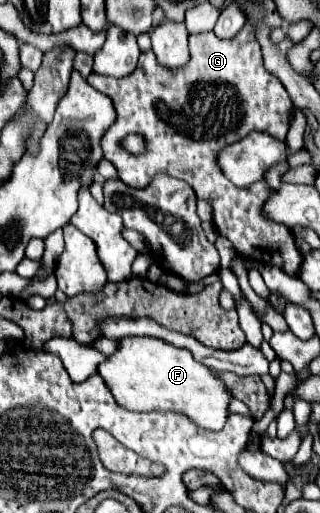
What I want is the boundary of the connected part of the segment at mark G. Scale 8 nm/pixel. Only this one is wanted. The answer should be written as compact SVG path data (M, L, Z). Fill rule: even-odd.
M249 21L233 39L219 39L215 33L189 35L189 47L191 47L191 59L183 69L163 69L155 61L155 53L145 51L139 57L137 69L127 77L117 79L117 77L99 75L99 73L91 73L87 77L89 85L93 85L97 91L111 97L117 111L115 125L101 139L103 153L117 167L119 179L131 187L147 187L153 181L153 177L159 173L167 173L175 179L187 181L197 193L197 199L205 199L213 207L213 221L217 231L233 243L235 251L241 257L275 265L283 269L287 275L299 277L299 265L303 263L303 255L299 253L295 245L293 231L275 221L267 221L261 211L267 197L271 197L273 189L265 181L257 181L255 185L249 185L249 187L231 185L231 181L227 181L227 177L223 177L223 171L219 169L219 153L223 151L225 145L239 141L239 127L241 127L241 133L267 131L273 137L285 140L289 123L291 123L291 113L293 113L291 97L285 91L283 83L273 73L267 73L267 69L263 67L261 45L259 41L255 41L255 27L251 27ZM129 133L139 133L145 137L147 151L143 155L133 155L121 145L121 141Z

